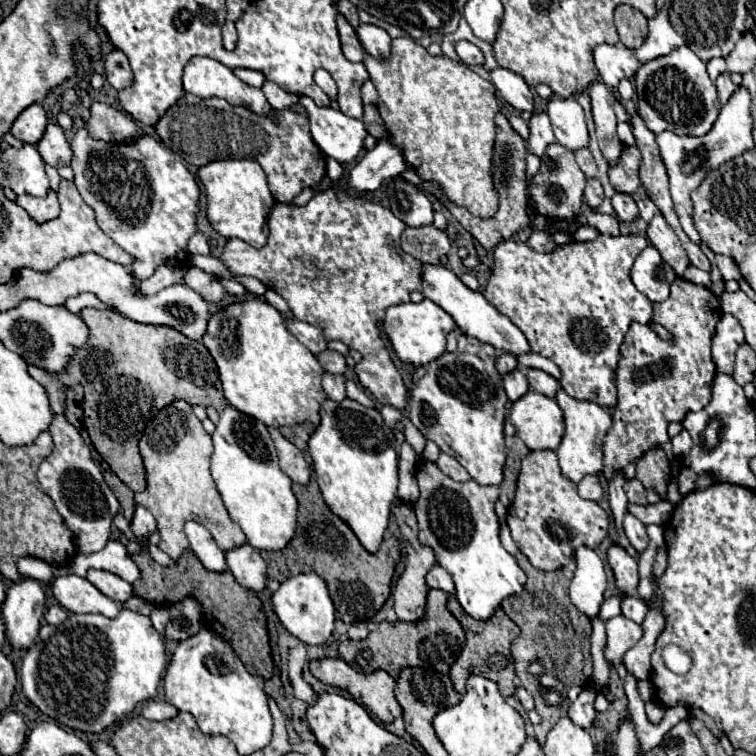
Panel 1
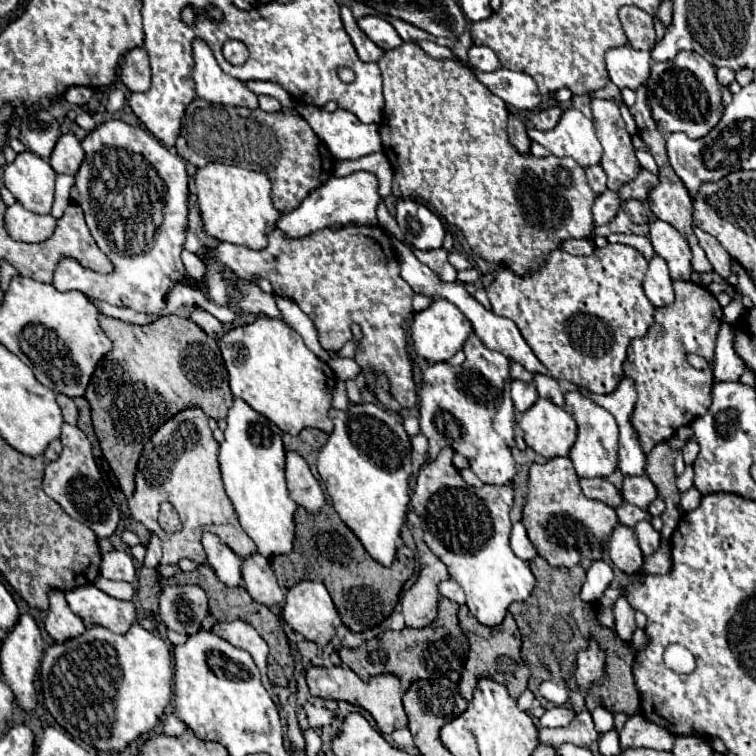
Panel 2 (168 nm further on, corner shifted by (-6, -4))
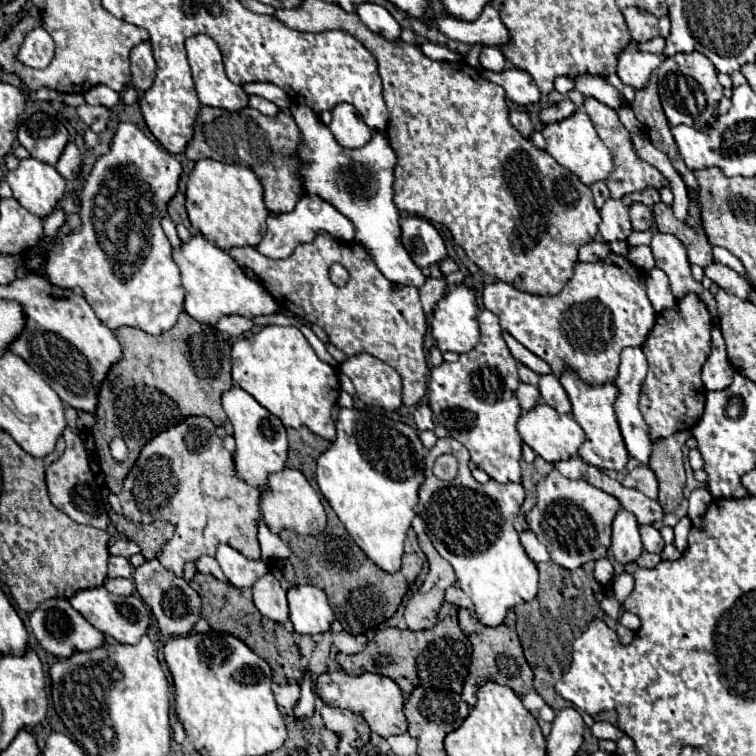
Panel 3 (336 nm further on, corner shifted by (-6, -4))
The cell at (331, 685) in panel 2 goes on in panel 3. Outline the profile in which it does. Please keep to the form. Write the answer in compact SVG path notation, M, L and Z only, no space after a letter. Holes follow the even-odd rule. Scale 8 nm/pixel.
M333 671L333 673L323 673L317 677L315 691L327 705L335 705L339 709L349 709L349 711L361 715L369 723L371 731L375 731L381 737L401 735L407 731L407 719L403 715L405 697L403 697L401 689L397 687L397 683L389 677L375 675L375 673L363 673L359 677L353 677L343 671Z

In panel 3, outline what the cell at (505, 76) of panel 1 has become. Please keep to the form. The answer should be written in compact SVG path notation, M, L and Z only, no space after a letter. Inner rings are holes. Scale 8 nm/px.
M503 69L501 73L483 71L481 75L487 81L493 81L493 83L501 85L505 89L505 97L511 99L519 107L533 105L541 97L535 81L531 79L531 75L527 71L521 71L521 69Z

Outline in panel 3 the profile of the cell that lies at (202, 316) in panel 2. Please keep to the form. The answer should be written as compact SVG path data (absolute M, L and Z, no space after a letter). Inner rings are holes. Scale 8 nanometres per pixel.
M223 317L223 319L219 319L219 323L215 325L215 329L219 333L229 335L229 337L241 337L243 333L247 333L249 329L253 329L253 323L247 317Z

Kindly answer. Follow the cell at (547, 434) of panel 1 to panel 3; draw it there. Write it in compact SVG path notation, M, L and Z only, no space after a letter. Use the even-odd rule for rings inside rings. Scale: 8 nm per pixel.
M539 403L537 407L533 407L531 411L523 413L517 421L517 431L521 435L521 439L545 461L549 463L557 463L557 461L565 461L571 457L577 457L577 449L581 447L585 435L583 429L579 427L579 423L573 419L573 415L561 415L557 413L553 407Z

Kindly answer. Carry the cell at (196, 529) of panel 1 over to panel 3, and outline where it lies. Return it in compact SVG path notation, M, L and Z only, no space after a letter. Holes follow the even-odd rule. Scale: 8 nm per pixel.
M225 543L217 547L215 559L221 565L229 583L237 589L249 589L263 573L267 573L267 565L263 561L249 561L245 555Z

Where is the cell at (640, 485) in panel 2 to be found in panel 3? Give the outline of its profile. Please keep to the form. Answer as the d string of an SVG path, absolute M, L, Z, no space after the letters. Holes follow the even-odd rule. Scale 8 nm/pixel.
M647 465L635 467L625 477L623 485L625 487L631 487L631 489L637 489L637 491L641 491L643 495L647 495L651 499L657 499L657 477L655 477L655 473Z

